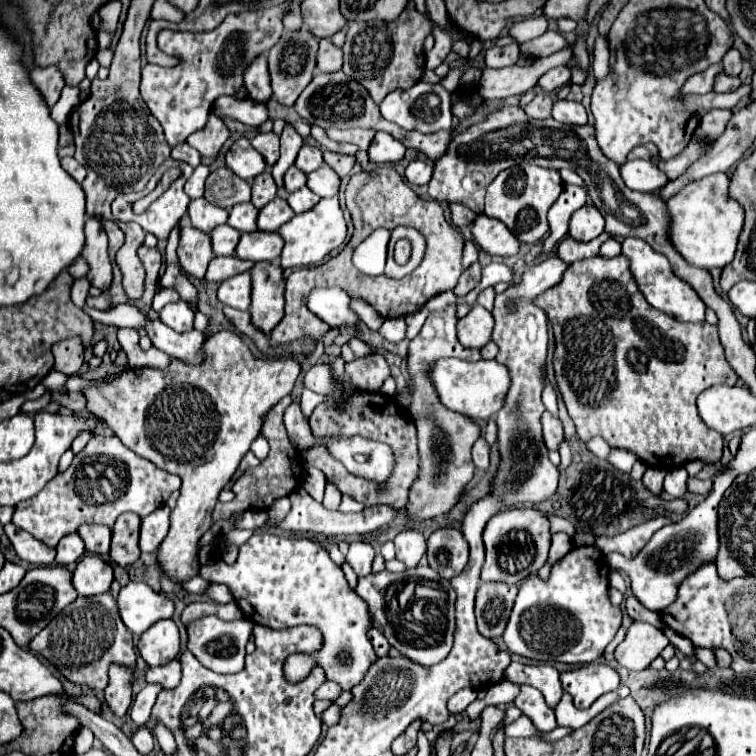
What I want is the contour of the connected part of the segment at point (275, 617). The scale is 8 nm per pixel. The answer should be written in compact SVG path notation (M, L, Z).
M253 533L247 543L241 545L239 557L233 565L227 565L225 561L217 561L213 565L203 565L201 567L201 577L211 581L211 583L223 583L229 587L231 595L243 609L243 615L247 619L247 605L255 609L257 623L267 625L271 629L289 629L297 625L315 625L321 629L325 635L325 647L315 655L291 655L285 663L285 677L289 681L303 679L313 665L321 665L327 673L329 681L335 681L343 687L343 691L351 691L353 685L361 681L361 675L369 669L369 663L377 659L375 649L371 641L367 639L367 631L371 627L369 611L365 607L365 601L347 587L343 571L331 561L329 553L315 541L311 539L287 539L287 537L277 537L269 533Z

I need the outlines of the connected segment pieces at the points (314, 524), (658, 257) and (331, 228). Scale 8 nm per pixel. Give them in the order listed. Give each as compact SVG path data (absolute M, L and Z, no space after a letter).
M299 487L291 495L291 511L289 511L289 515L281 523L277 523L273 527L283 529L283 531L301 531L301 533L319 533L319 535L365 535L365 533L381 529L393 517L395 517L395 511L389 509L389 507L365 507L359 513L329 511L321 503L311 499L309 493L303 487Z
M625 237L621 245L623 245L623 253L631 261L631 271L639 285L639 291L645 295L649 305L653 305L655 309L659 309L675 319L681 319L681 321L699 321L699 323L705 321L705 303L693 291L691 285L687 285L683 279L679 279L671 271L671 265L665 255L653 251L643 239L637 237Z
M329 197L329 199L321 199L311 211L299 213L295 215L291 221L287 221L281 229L279 229L285 247L281 253L281 267L289 269L289 267L307 267L307 265L315 265L319 261L323 261L325 255L329 255L333 249L337 249L347 235L347 223L343 219L343 211L339 207L339 197Z

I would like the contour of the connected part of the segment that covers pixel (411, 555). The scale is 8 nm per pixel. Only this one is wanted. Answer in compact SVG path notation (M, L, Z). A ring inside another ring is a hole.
M401 531L395 539L395 549L397 549L397 559L405 563L407 569L417 567L421 557L425 555L425 537L419 531Z

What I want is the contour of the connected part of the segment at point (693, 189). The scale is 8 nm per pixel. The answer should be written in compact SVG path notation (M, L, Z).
M715 173L685 185L677 195L667 199L671 215L671 241L677 247L677 251L697 267L723 269L735 257L745 211L741 203L733 201L727 195L727 187L729 187L729 177L725 173Z

